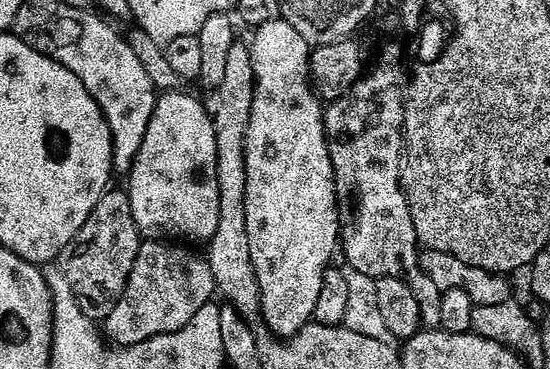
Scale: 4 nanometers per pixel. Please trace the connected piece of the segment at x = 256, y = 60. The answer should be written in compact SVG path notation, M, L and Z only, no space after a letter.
M277 20L259 27L255 31L256 39L250 42L253 60L254 76L256 77L255 98L253 100L252 116L249 120L248 139L245 144L245 172L248 173L248 183L245 185L245 218L248 221L250 256L253 260L254 272L261 288L262 318L268 321L267 329L281 340L292 338L300 333L316 317L319 308L319 297L322 296L324 277L333 265L332 257L336 254L336 245L341 245L340 210L336 207L336 190L338 183L336 172L332 167L332 156L328 151L328 133L324 130L326 115L325 103L321 95L314 89L310 81L310 47L308 41L301 36L288 22Z

